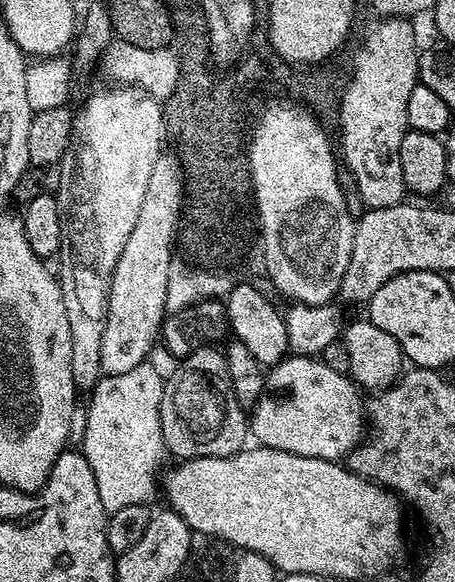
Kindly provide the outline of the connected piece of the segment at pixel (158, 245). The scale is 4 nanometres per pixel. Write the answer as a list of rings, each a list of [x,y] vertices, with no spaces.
[[[172,154],[160,155],[154,162],[154,170],[150,170],[150,183],[138,209],[138,222],[134,222],[134,230],[126,238],[126,247],[112,275],[106,330],[102,330],[102,370],[106,376],[126,374],[126,370],[145,363],[151,357],[148,355],[152,347],[161,339],[161,325],[166,317],[167,274],[174,264],[172,248],[174,252],[185,198],[179,159]]]

